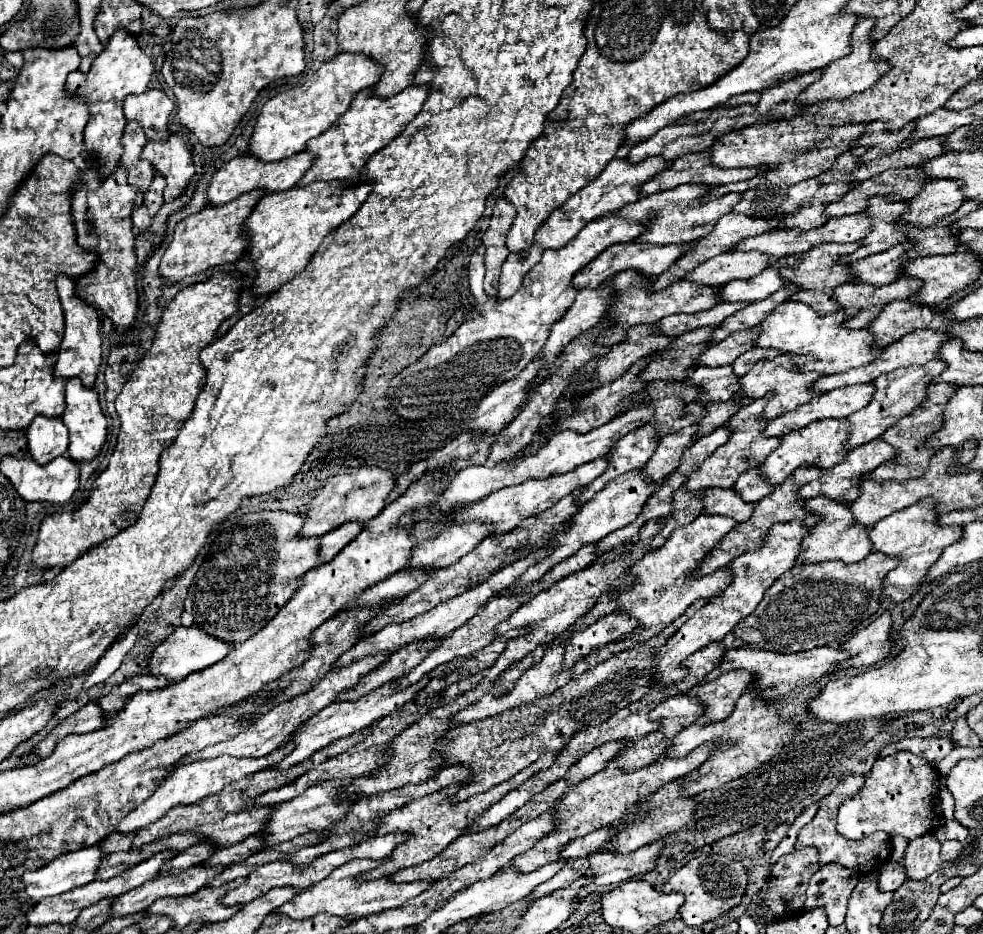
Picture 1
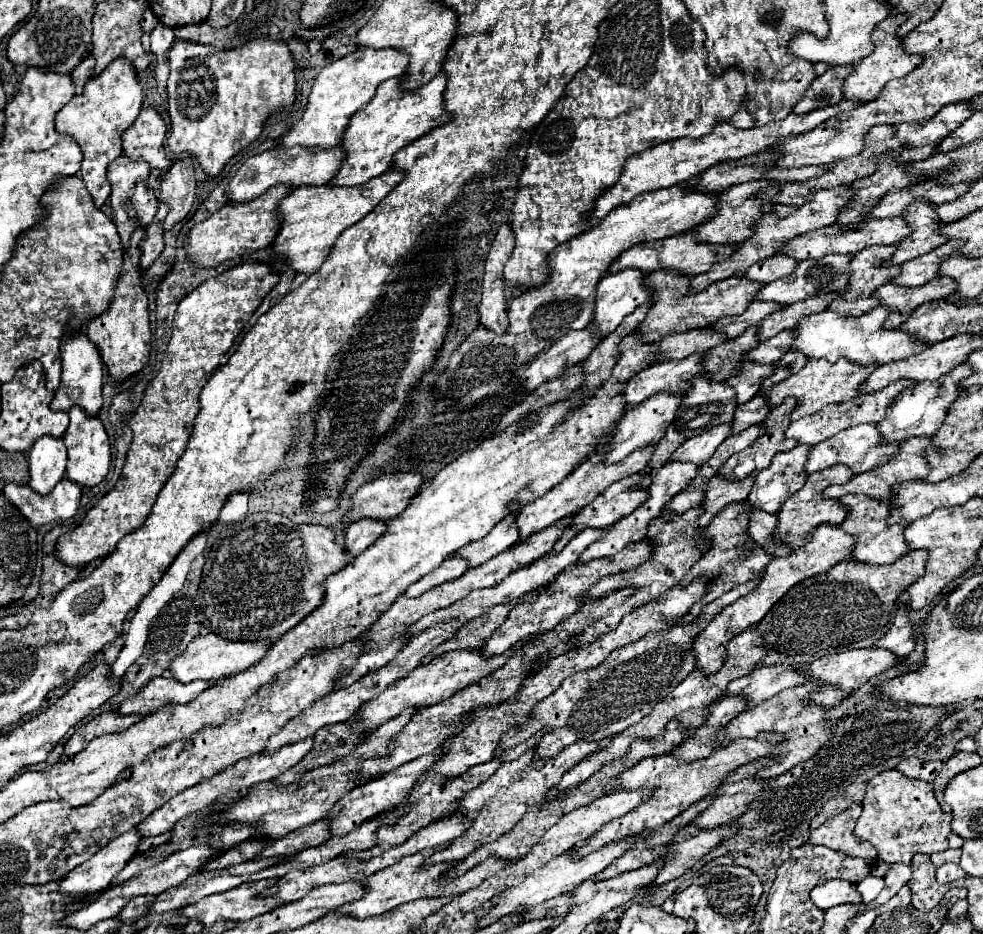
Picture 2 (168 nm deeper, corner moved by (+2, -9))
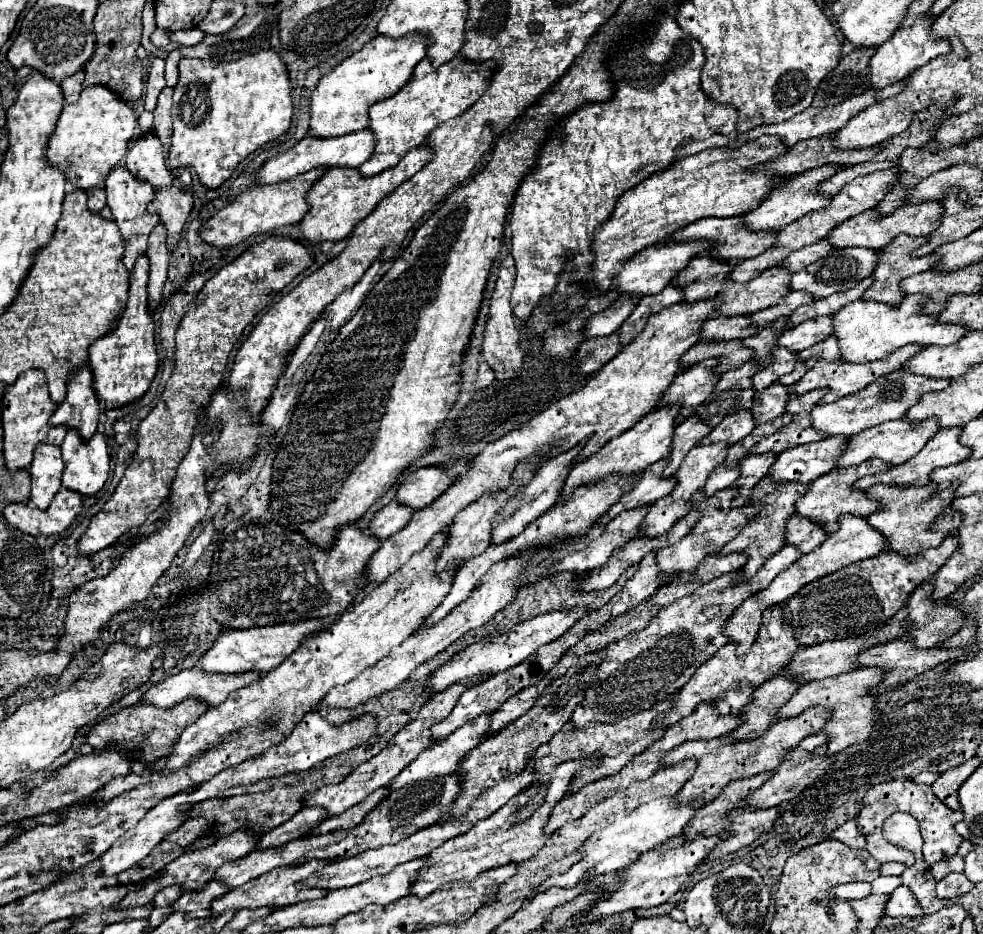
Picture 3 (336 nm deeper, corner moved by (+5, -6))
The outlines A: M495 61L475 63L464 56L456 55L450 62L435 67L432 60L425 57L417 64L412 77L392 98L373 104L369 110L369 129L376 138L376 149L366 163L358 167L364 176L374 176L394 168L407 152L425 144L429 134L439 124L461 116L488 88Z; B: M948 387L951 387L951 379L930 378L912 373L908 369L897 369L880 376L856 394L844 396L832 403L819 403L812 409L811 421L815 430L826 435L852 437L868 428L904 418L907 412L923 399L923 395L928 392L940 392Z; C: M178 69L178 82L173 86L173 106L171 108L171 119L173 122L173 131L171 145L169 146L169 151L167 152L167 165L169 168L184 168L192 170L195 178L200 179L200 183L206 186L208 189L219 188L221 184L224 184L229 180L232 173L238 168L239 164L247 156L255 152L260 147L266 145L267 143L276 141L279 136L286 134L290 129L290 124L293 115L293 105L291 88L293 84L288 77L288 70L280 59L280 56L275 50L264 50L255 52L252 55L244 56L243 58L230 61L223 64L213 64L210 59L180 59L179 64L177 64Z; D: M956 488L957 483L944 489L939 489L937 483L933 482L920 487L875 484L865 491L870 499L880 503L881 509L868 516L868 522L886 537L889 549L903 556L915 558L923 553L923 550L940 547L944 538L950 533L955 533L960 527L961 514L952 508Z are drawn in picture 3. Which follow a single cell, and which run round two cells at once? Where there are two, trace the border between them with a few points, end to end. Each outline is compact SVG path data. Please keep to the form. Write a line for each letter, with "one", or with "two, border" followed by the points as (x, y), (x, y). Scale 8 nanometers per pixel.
A: one
B: one
C: one
D: one

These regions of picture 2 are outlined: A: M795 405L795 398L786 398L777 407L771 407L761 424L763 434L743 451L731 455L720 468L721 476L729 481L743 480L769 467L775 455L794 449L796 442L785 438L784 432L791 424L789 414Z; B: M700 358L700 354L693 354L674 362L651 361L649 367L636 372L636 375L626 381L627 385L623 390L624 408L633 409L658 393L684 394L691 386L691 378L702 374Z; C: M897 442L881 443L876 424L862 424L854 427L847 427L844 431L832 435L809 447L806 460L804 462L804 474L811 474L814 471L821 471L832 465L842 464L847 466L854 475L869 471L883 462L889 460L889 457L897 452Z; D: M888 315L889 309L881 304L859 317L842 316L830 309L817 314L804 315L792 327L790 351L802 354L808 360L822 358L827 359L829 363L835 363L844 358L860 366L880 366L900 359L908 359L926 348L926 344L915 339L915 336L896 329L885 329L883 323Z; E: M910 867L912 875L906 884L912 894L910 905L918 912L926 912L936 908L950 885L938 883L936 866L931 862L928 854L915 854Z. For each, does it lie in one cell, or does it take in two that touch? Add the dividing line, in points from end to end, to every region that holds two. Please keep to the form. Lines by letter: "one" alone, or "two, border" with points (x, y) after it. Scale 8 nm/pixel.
A: one
B: one
C: one
D: one
E: one

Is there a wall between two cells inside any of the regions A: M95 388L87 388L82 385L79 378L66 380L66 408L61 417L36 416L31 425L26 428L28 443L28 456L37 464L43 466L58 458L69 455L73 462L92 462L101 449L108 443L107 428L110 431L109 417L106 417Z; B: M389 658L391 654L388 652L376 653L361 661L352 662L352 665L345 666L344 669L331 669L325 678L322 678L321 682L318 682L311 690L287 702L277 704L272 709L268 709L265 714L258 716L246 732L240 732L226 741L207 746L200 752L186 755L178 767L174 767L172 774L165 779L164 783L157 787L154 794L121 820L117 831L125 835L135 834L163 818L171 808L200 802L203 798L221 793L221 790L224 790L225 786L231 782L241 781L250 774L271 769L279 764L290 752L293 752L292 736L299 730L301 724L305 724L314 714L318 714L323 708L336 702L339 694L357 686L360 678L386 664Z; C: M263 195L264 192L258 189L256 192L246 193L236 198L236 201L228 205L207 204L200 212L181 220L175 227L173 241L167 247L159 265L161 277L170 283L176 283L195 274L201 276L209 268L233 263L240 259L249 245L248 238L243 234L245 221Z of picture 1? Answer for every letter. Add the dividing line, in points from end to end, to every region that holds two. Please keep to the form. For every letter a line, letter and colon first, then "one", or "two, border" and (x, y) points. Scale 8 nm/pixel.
A: two, border (60, 417), (67, 429), (67, 453)
B: two, border (290, 742), (288, 741), (262, 756), (223, 754), (213, 758), (179, 764)
C: one

